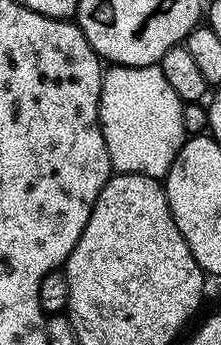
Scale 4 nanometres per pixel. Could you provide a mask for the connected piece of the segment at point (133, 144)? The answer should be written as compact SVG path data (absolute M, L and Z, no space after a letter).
M111 65L102 74L102 104L110 104L110 120L101 121L111 167L117 173L139 173L160 180L165 177L186 139L184 102L162 72L161 65Z

